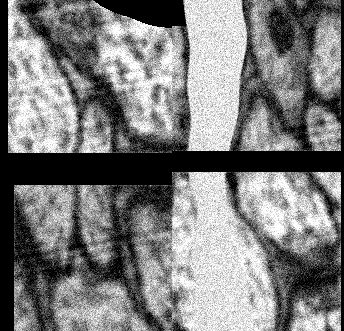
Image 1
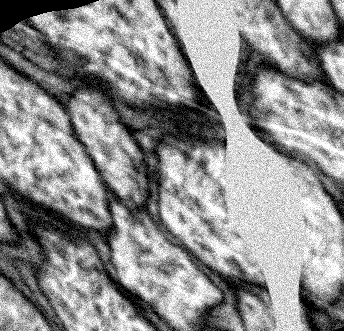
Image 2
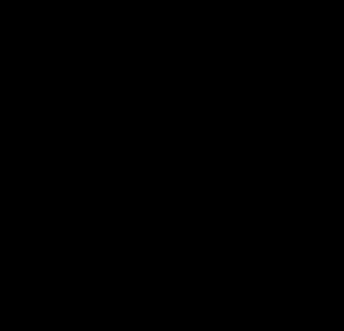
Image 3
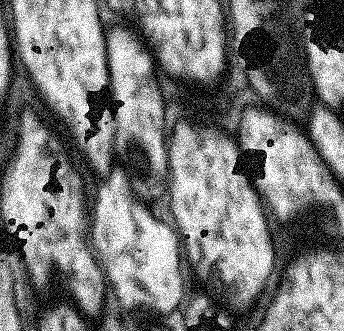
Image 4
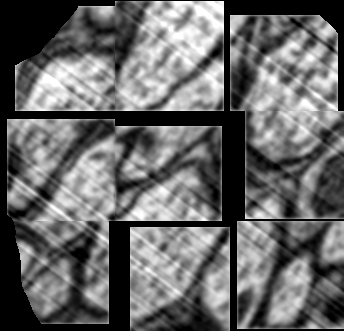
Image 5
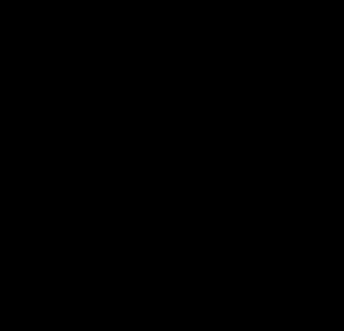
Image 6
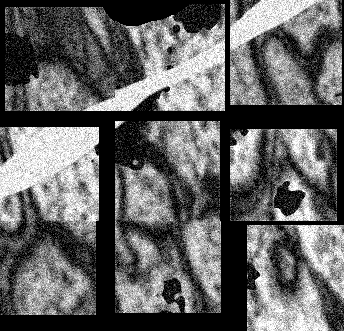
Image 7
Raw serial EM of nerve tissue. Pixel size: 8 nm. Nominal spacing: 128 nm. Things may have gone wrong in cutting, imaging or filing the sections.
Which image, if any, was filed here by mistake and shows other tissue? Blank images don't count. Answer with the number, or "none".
none

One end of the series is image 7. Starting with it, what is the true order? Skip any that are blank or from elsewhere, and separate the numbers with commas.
7, 2, 1, 5, 4

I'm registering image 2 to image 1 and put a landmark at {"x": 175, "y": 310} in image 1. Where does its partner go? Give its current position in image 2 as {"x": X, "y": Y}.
{"x": 245, "y": 267}

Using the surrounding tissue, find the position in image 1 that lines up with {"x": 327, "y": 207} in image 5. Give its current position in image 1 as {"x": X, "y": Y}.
{"x": 292, "y": 61}

